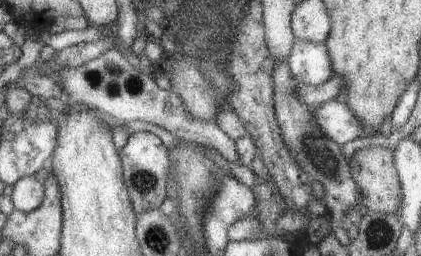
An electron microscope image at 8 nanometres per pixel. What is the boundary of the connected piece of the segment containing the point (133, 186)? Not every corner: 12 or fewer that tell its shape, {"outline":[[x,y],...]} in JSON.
{"outline":[[130,132],[118,153],[135,214],[159,207],[169,147]]}

